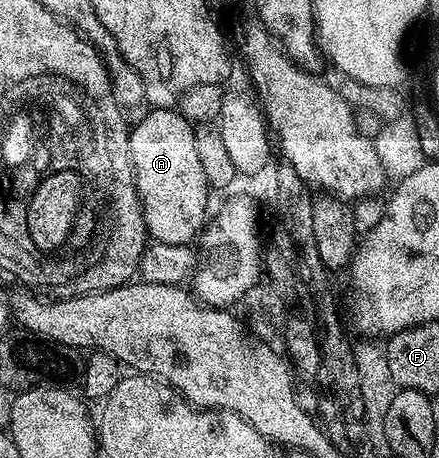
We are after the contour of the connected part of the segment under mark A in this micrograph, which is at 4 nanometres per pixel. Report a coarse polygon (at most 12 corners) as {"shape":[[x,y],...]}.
{"shape":[[147,114],[129,156],[149,235],[195,243],[210,187],[193,123]]}

